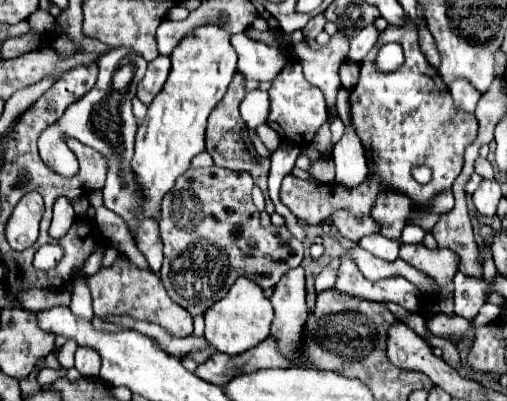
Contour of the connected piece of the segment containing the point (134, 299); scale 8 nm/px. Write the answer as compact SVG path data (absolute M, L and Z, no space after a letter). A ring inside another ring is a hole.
M117 258L111 268L99 270L95 276L89 276L87 282L93 294L95 316L111 318L111 316L127 314L129 318L135 318L135 320L155 322L163 326L169 334L175 334L175 338L185 338L187 334L193 334L191 314L169 298L167 290L163 290L159 276L153 274L151 270L141 270L131 262Z

